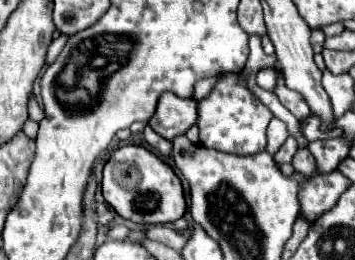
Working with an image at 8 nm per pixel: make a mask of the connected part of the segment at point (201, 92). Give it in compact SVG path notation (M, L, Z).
M205 78L205 80L199 80L195 86L193 86L193 98L195 100L201 100L205 98L209 92L211 92L211 86L215 84L217 78Z

